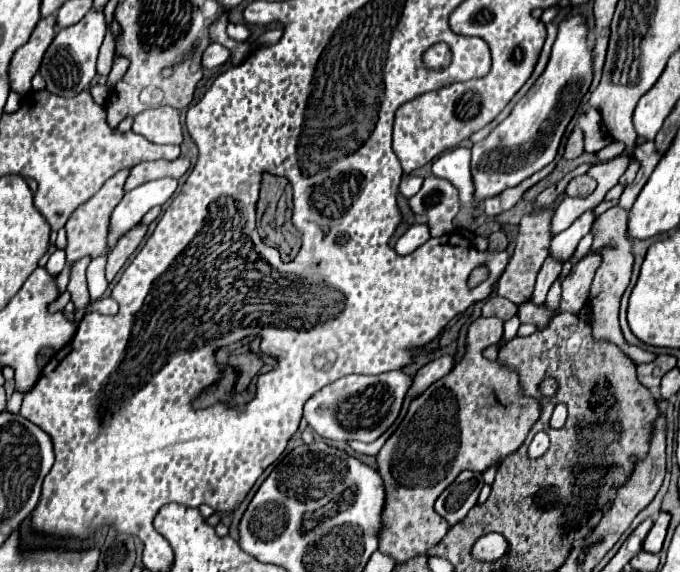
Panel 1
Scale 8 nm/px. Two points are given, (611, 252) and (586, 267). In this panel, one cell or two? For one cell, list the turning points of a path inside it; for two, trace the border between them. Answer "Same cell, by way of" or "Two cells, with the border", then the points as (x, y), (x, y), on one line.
Two cells, with the border (587, 304), (592, 281), (602, 260), (600, 252), (591, 250)

